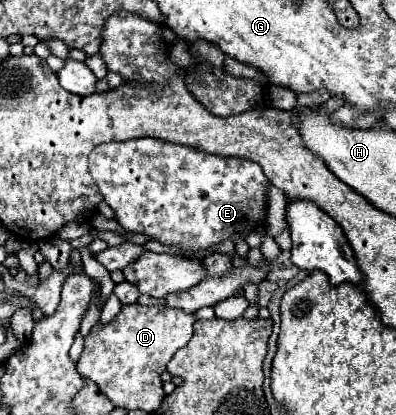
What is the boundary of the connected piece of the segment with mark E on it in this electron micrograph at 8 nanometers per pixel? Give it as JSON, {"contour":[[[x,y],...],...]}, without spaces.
{"contour":[[[162,139],[102,143],[90,153],[90,175],[126,231],[144,233],[186,251],[208,249],[232,235],[246,235],[260,227],[258,217],[268,205],[268,179],[258,163],[218,157]]]}

